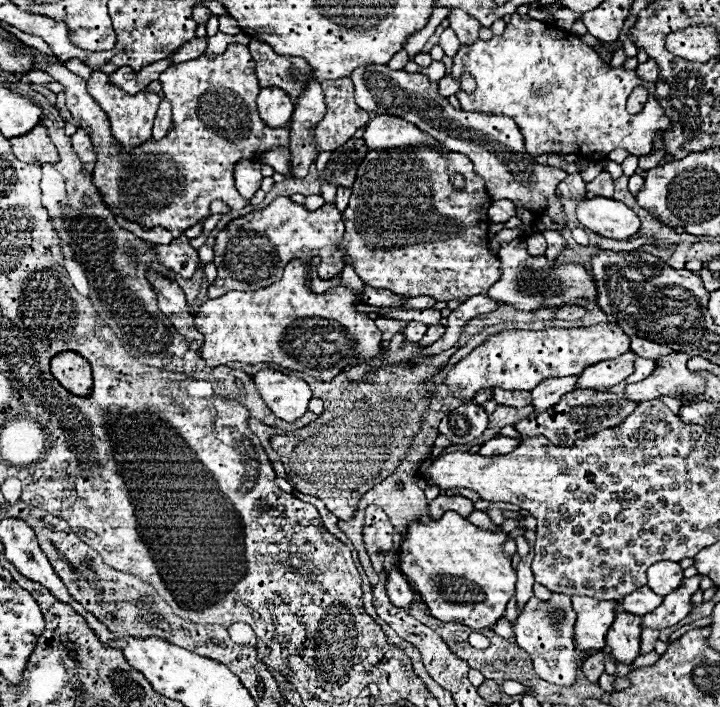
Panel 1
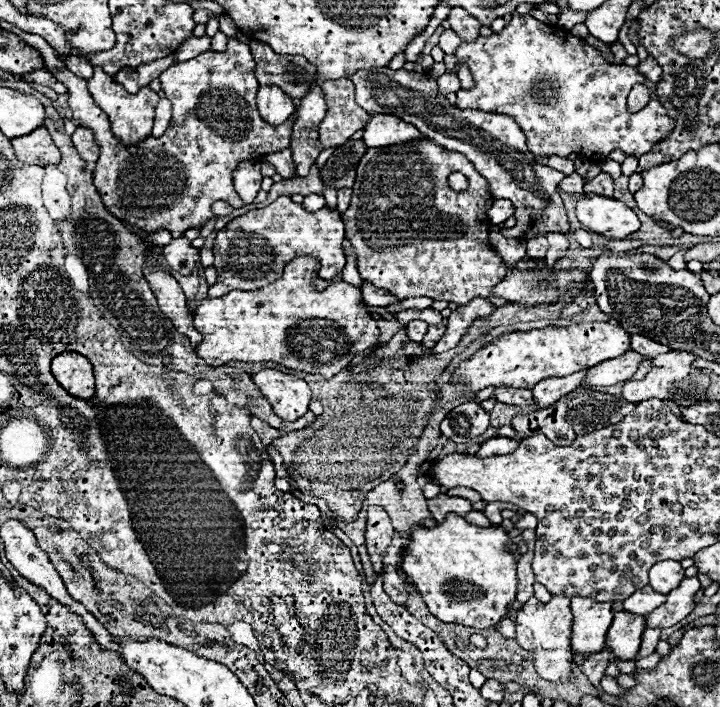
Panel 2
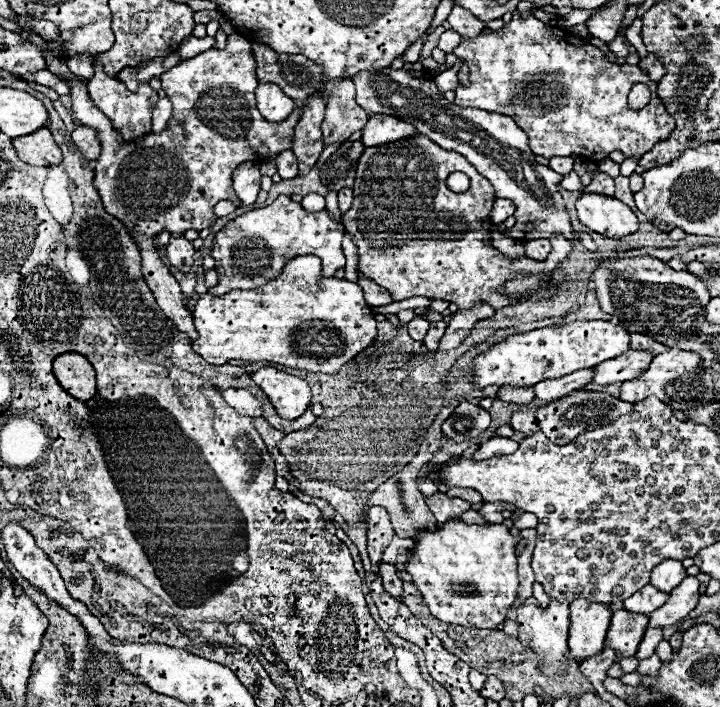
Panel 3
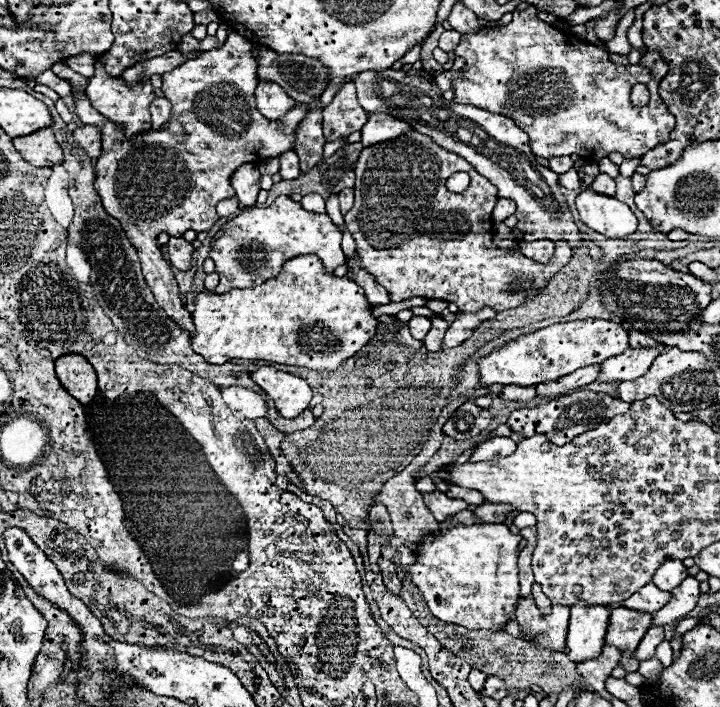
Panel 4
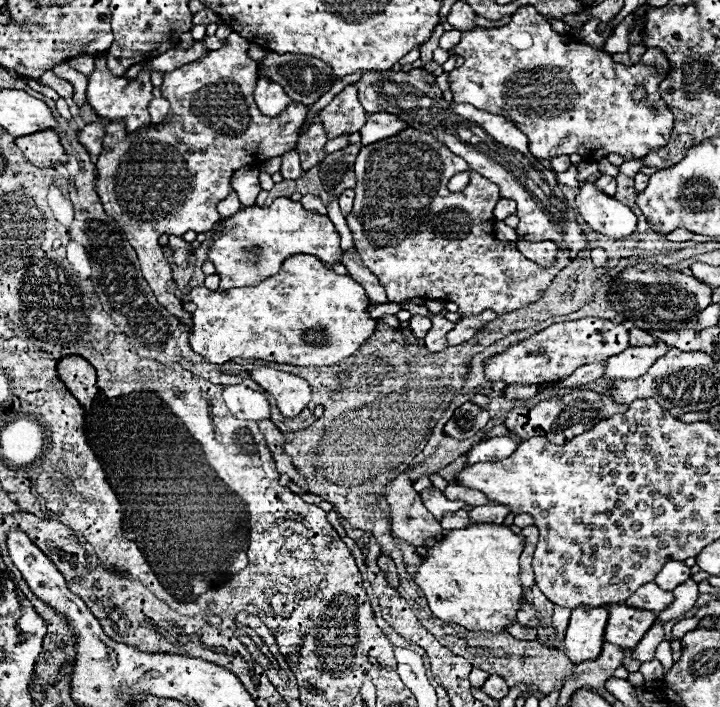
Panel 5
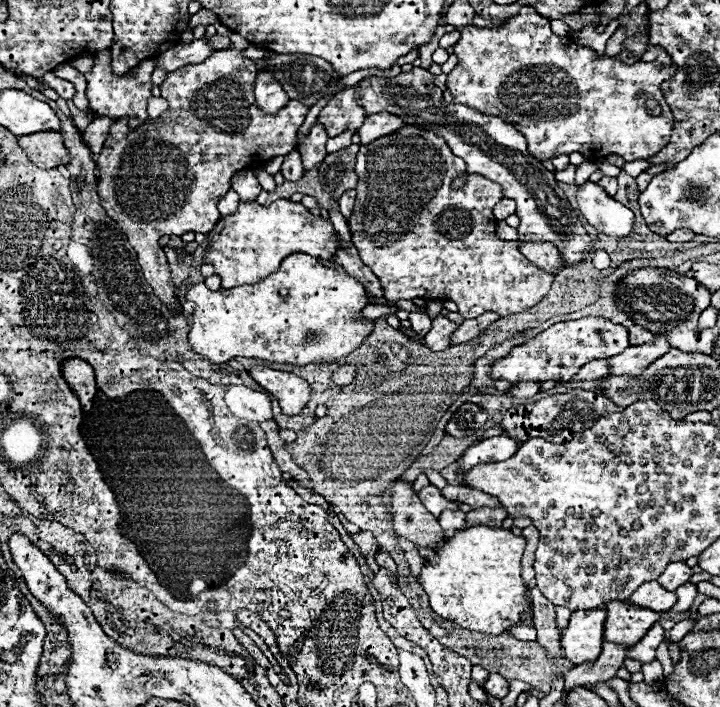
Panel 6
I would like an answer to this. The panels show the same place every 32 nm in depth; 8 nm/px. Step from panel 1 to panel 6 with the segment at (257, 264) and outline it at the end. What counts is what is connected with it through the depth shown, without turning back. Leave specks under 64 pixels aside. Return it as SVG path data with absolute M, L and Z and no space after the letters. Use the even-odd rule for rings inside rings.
M280 198L270 206L260 206L256 202L240 204L234 214L220 218L210 234L210 244L204 262L216 268L216 274L222 278L222 290L260 282L260 278L274 274L288 254L304 252L334 262L338 252L338 238L332 222L310 214L300 202L290 202L286 198Z

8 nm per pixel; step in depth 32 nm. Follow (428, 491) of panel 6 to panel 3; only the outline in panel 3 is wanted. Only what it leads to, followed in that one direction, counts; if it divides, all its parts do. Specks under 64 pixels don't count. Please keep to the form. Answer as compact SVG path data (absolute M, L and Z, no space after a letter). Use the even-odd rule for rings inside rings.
M442 492L426 498L426 504L428 504L428 508L432 510L432 514L436 516L438 522L444 522L452 516L458 516L458 514L470 510L470 502L466 502L462 498L448 498Z

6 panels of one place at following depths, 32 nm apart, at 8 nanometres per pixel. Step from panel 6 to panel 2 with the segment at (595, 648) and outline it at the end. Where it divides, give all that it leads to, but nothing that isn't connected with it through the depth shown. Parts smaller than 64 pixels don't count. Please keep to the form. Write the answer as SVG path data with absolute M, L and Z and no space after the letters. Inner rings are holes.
M572 598L572 650L580 656L590 656L606 648L606 632L612 624L612 602L596 602L592 598Z

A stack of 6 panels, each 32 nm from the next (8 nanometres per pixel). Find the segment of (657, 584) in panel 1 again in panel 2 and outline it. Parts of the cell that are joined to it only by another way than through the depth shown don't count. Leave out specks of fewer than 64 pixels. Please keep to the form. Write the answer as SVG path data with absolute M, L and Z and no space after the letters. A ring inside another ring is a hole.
M662 560L648 570L648 576L650 576L648 584L654 590L660 590L660 594L668 594L674 588L678 588L680 582L684 580L684 568L680 566L680 562Z

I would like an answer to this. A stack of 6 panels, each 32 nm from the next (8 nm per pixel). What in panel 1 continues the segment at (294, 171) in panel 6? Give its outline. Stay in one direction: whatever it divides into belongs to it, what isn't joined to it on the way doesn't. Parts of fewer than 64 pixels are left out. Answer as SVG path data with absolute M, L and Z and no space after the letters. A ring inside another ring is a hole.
M276 146L276 148L268 150L268 152L264 152L264 154L260 156L260 162L272 166L276 172L280 172L280 174L284 174L284 176L290 176L290 174L288 174L288 172L290 172L290 170L288 170L288 168L290 168L290 150L288 150L286 146Z

